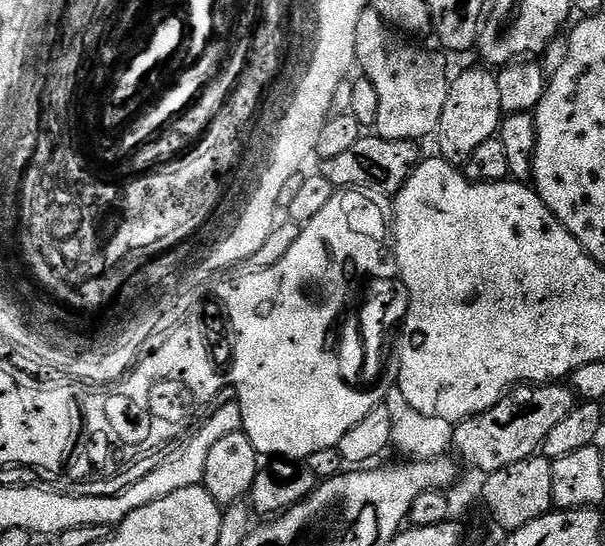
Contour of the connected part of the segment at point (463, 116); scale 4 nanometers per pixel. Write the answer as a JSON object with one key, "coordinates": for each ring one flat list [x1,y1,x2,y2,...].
{"coordinates":[[480,68,481,70,465,70,461,75,454,77,449,84,449,95,447,96,447,104,443,104,443,116,441,117,441,125,439,133,436,135,437,146,440,157,446,162,458,168,464,167,467,160,471,160,471,156,475,153,475,148,479,148,479,144,483,144,486,140,498,137,503,111,499,104,499,88,497,87,497,74,492,69]]}

